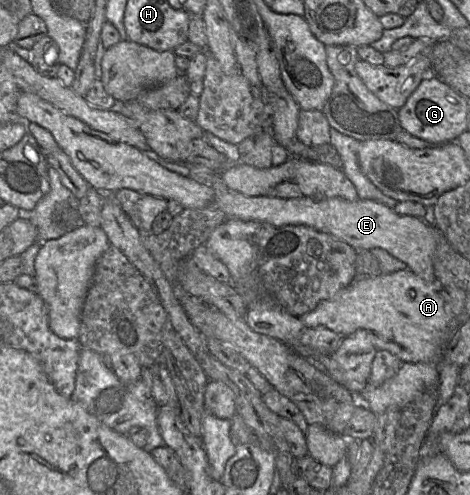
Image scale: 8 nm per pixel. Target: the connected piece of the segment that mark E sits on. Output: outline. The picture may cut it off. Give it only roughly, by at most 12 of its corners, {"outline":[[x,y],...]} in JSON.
{"outline":[[21,93],[103,193],[131,189],[226,219],[311,227],[383,249],[428,282],[442,233],[372,200],[250,197],[144,150]]}

